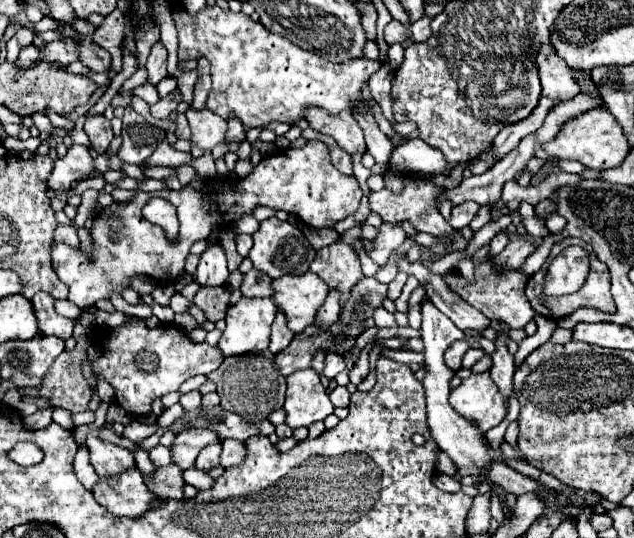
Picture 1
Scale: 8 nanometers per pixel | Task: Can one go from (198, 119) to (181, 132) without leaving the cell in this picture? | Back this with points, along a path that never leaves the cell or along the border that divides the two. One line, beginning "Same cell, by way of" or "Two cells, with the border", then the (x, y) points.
Two cells, with the border (185, 114), (186, 118), (188, 119), (188, 124), (190, 125), (190, 130), (192, 130), (191, 141)

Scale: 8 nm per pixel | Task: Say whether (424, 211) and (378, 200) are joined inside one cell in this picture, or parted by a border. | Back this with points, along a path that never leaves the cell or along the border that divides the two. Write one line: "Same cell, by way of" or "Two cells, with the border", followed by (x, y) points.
Same cell, by way of (401, 207)

